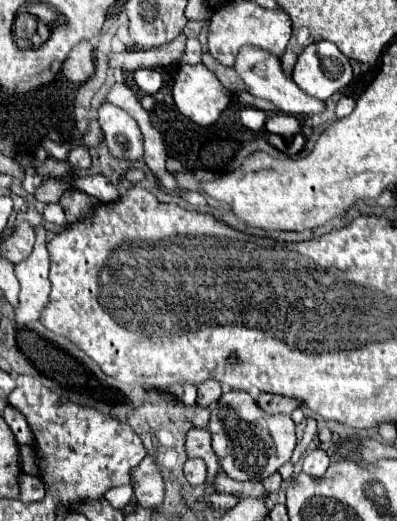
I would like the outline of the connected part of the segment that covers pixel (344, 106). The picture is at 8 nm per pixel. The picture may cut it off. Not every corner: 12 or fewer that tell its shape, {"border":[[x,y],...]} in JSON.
{"border":[[341,97],[335,115],[345,117],[353,111],[355,101]]}

